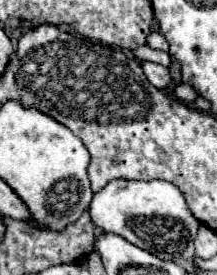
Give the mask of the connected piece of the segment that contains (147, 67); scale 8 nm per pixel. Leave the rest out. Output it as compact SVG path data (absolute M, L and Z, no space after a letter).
M143 63L143 73L147 77L147 81L151 85L155 85L157 89L163 89L171 83L171 75L169 75L169 69L163 67L163 65L157 65L157 63Z

